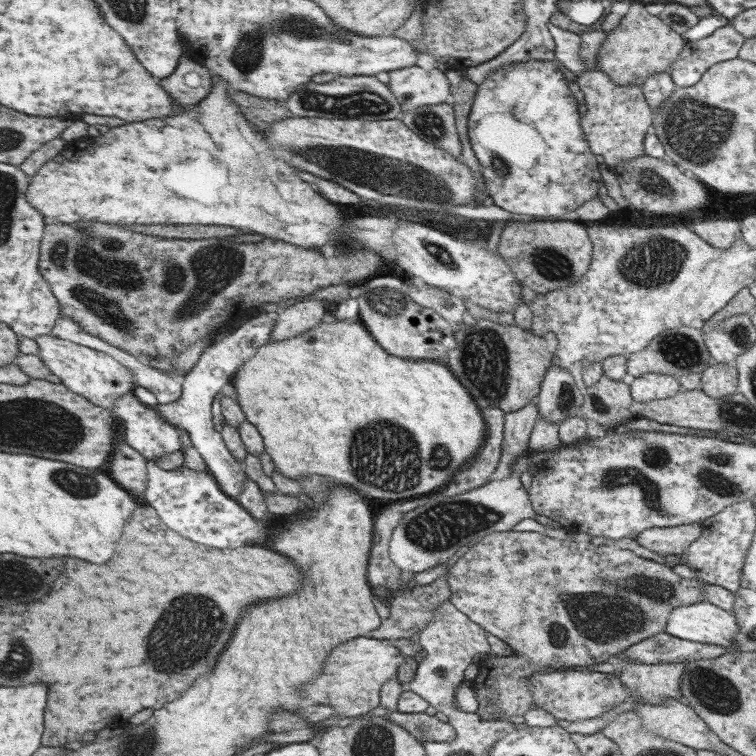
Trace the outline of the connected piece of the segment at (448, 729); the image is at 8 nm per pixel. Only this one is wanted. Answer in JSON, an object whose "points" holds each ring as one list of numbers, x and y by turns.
{"points":[[389,712,387,718,397,722,409,734,417,738,417,742,447,742,455,738,455,730,447,722,439,722,435,716,427,714,403,714,403,712]]}

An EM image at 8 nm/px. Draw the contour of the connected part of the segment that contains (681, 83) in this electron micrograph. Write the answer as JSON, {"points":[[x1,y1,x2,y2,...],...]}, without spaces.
{"points":[[729,26,717,28,703,40,685,40,681,56,677,56,677,60,673,60,669,66,673,86,687,88,697,84,703,72,713,64,735,60,743,42,743,36,735,34,735,30]]}

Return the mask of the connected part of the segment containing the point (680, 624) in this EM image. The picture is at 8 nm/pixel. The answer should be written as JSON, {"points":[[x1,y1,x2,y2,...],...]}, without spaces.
{"points":[[701,600,695,604,675,606,667,616,663,634,677,638,677,642,681,640,693,646,707,644,709,648,727,648,733,636,737,636,737,628,737,620,731,612,725,612,715,604]]}

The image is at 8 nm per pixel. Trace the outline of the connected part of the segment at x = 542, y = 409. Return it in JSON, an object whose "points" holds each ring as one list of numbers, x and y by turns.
{"points":[[551,364,541,380,539,394,535,396,539,416,547,418,549,422,559,424,559,420,567,416,563,408,571,402,573,388,575,388,573,376,565,368]]}

